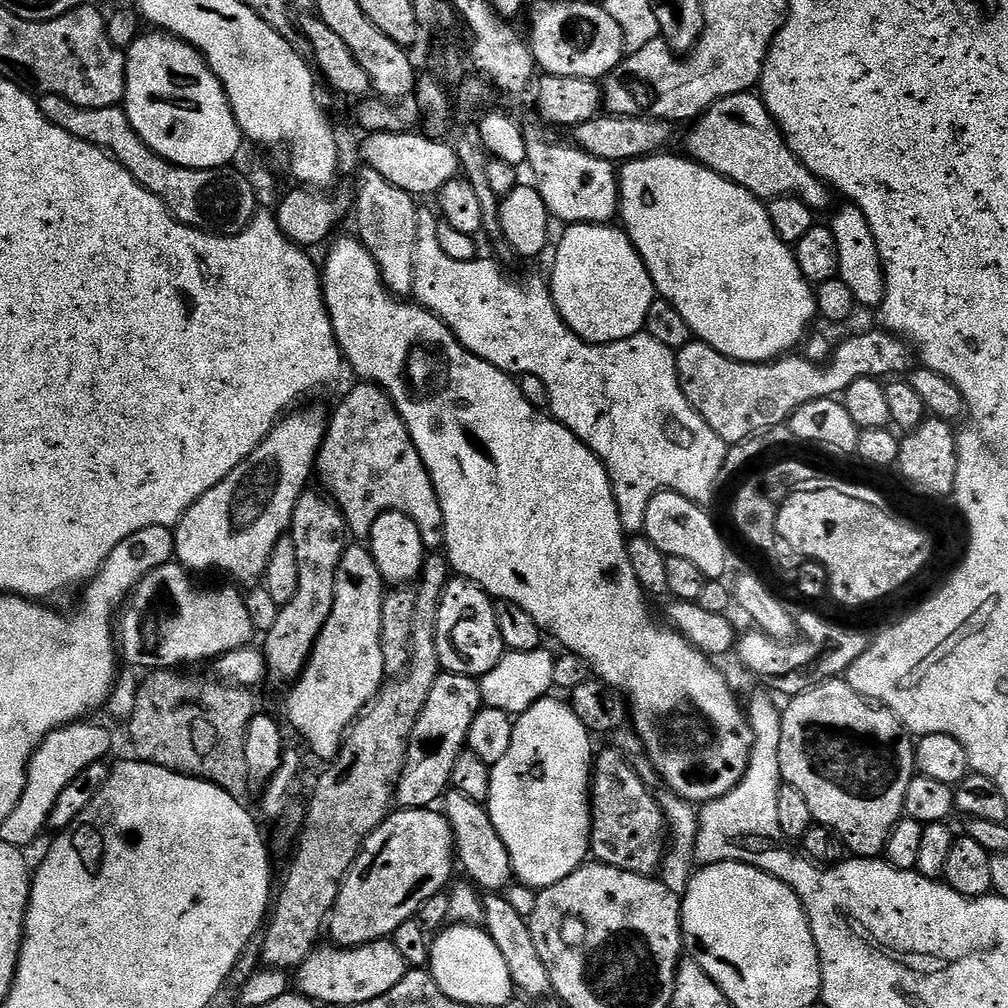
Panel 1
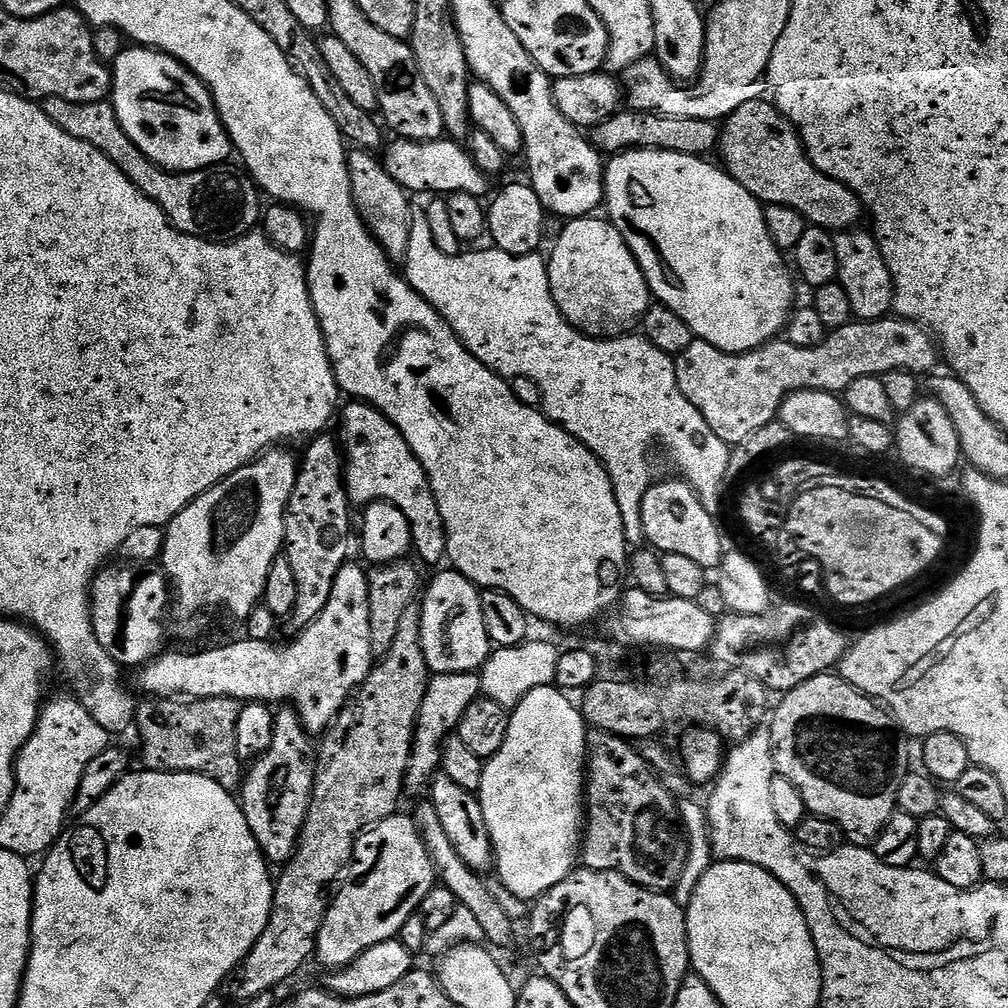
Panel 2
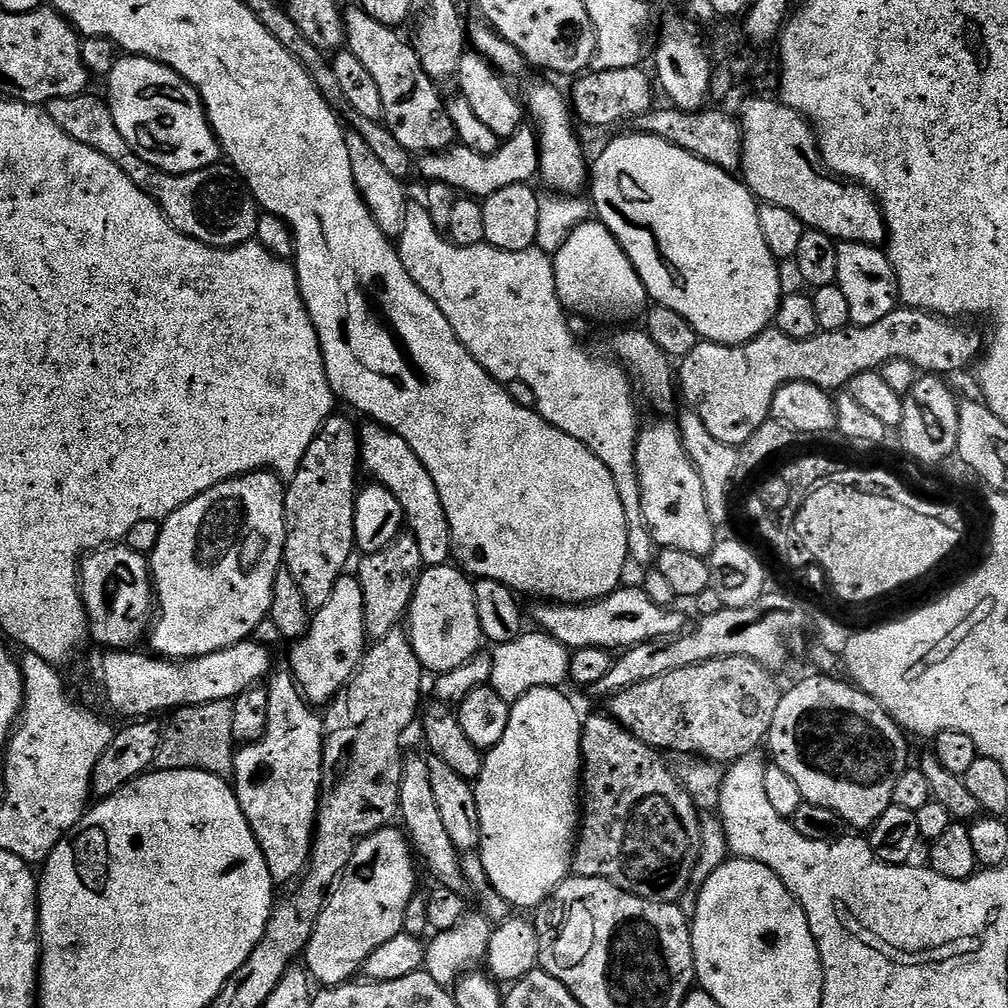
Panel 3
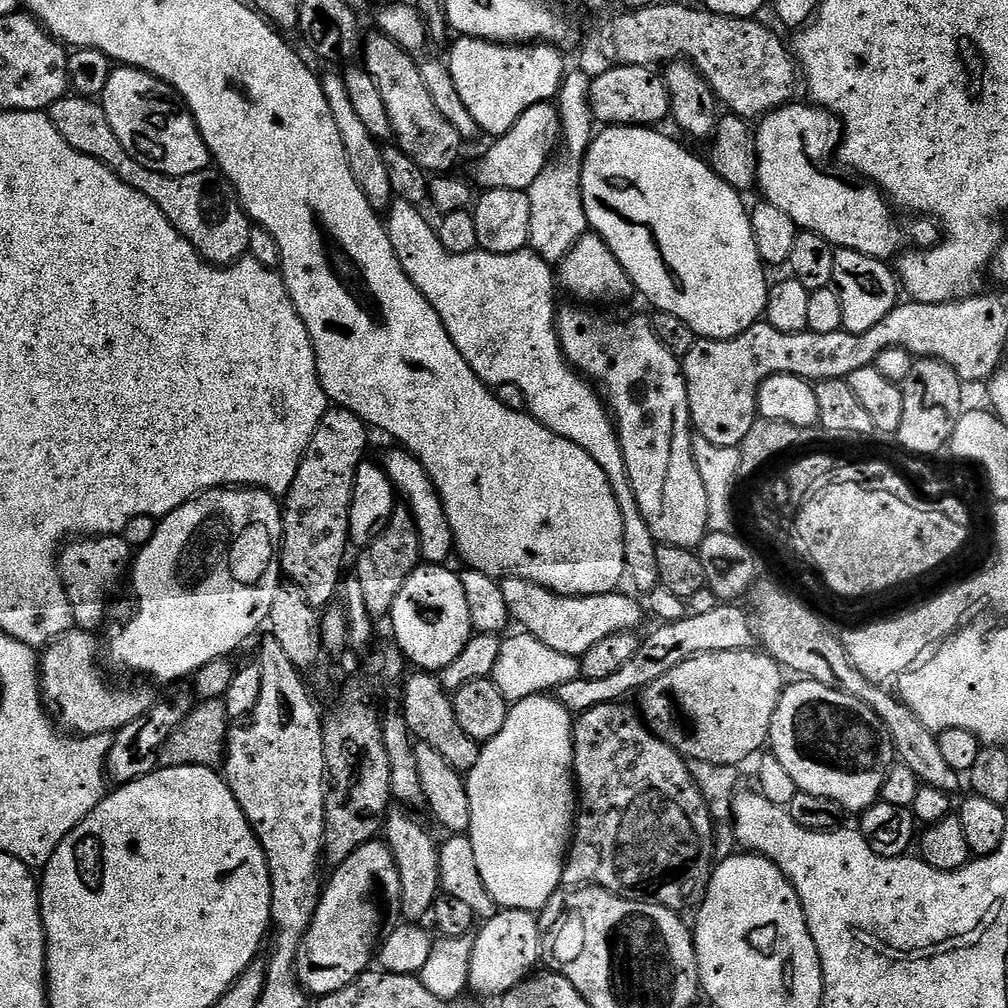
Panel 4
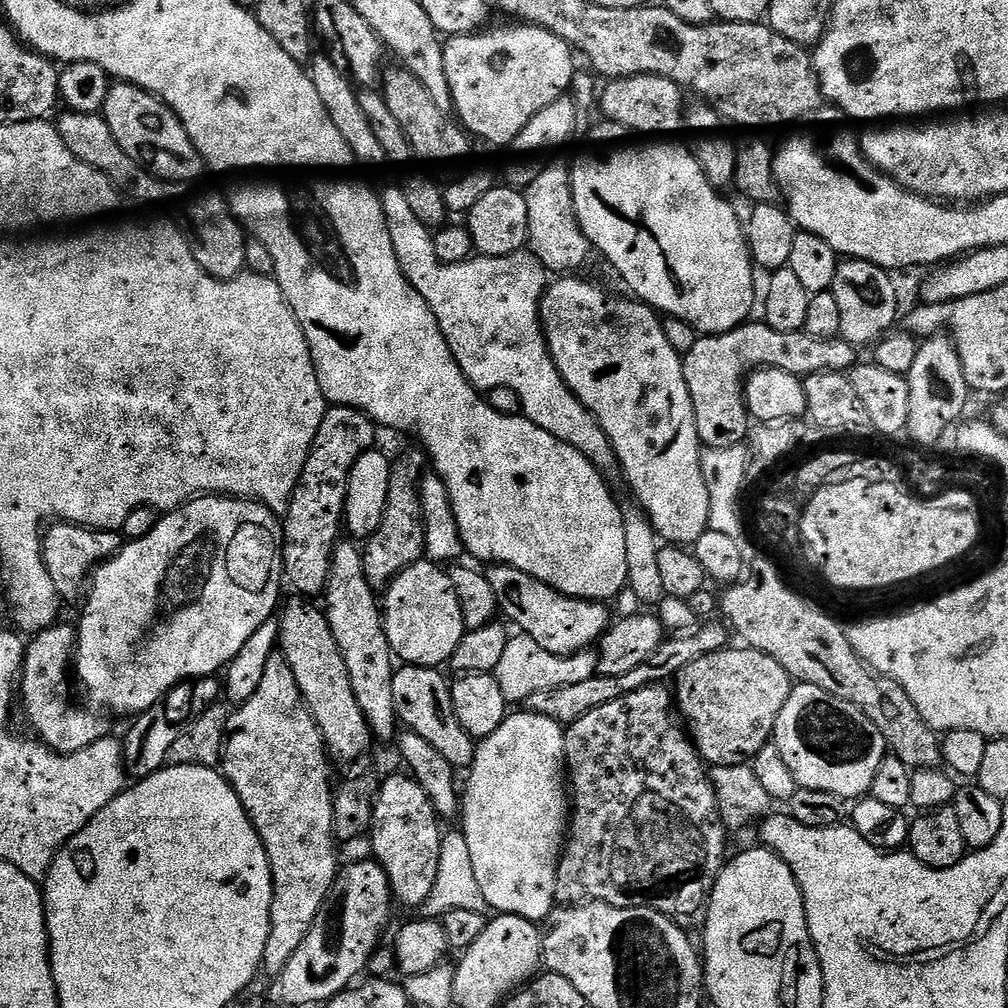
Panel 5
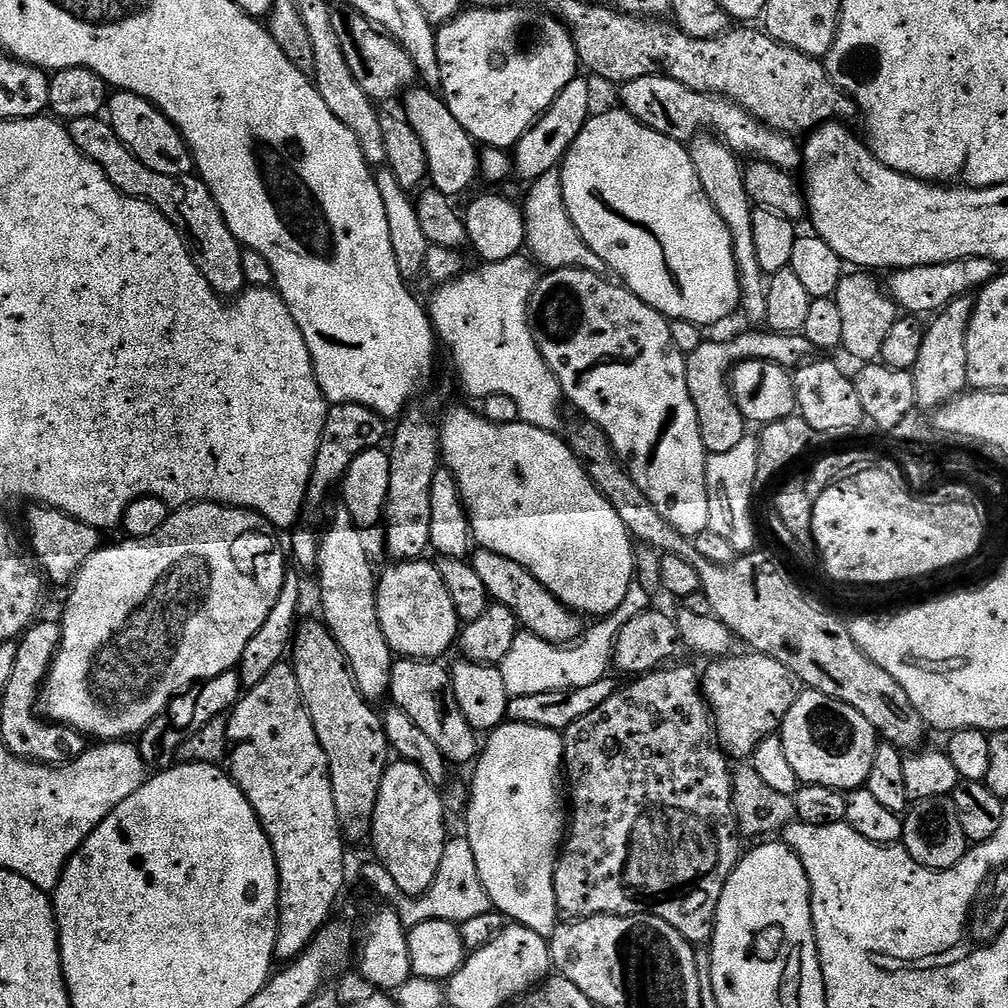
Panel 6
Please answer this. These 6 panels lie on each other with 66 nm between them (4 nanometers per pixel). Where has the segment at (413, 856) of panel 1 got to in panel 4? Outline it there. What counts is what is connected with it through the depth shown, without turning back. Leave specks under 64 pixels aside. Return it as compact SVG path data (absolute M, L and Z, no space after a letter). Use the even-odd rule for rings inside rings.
M383 842L362 845L358 850L354 850L354 854L350 854L350 858L346 858L346 862L335 865L333 872L336 873L329 878L328 884L326 880L323 885L320 905L316 907L314 918L296 955L296 976L305 993L316 998L329 996L350 986L363 972L369 971L371 964L368 963L377 955L386 932L384 923L400 903L398 870L392 852Z

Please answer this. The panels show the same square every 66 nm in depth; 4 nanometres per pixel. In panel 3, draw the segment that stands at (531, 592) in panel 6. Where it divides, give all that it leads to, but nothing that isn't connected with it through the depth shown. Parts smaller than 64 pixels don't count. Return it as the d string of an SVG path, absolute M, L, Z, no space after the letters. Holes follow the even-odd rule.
M621 586L608 596L602 597L600 600L594 600L586 604L558 604L555 602L537 603L537 608L530 612L530 616L536 619L535 627L539 631L547 632L549 636L553 636L558 643L564 645L569 650L578 648L607 648L609 650L627 650L636 644L642 642L650 642L661 638L671 638L681 635L685 631L684 616L680 612L675 612L675 607L669 606L663 608L658 606L658 602L654 602L644 592L643 587L627 588Z

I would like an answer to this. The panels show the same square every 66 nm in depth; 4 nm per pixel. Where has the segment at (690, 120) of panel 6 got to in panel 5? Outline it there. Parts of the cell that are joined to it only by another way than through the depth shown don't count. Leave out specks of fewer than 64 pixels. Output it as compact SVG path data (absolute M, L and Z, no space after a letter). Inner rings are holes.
M627 76L621 80L608 80L600 93L598 108L604 112L609 121L621 124L626 130L634 132L676 132L684 128L684 114L686 111L685 93L679 84L670 78L661 76Z

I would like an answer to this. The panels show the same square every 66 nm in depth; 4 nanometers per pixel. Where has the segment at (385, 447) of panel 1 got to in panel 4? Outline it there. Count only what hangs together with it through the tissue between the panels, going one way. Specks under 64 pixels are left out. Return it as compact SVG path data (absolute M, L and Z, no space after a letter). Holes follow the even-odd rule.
M393 447L393 452L388 452L382 459L384 473L392 479L392 485L402 497L416 524L420 527L420 555L424 564L449 563L448 559L454 556L456 543L454 534L450 530L450 518L446 518L446 510L442 506L442 498L426 470L403 447Z

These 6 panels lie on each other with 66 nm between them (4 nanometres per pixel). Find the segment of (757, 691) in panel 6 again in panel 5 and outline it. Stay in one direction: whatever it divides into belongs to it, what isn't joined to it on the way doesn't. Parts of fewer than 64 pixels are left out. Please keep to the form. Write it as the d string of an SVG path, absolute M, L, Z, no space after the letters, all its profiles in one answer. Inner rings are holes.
M726 646L721 652L699 656L674 677L674 700L678 705L679 715L688 719L686 731L708 766L730 767L751 762L758 750L765 748L773 739L778 714L782 714L782 706L786 706L786 698L790 698L794 687L792 675L778 666L778 662L770 658L770 654L762 654L747 646L732 647Z

